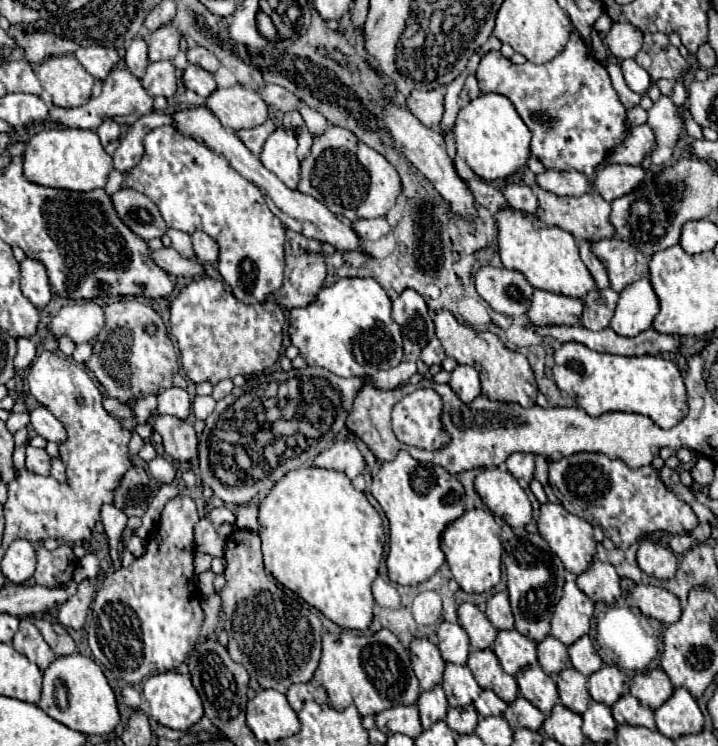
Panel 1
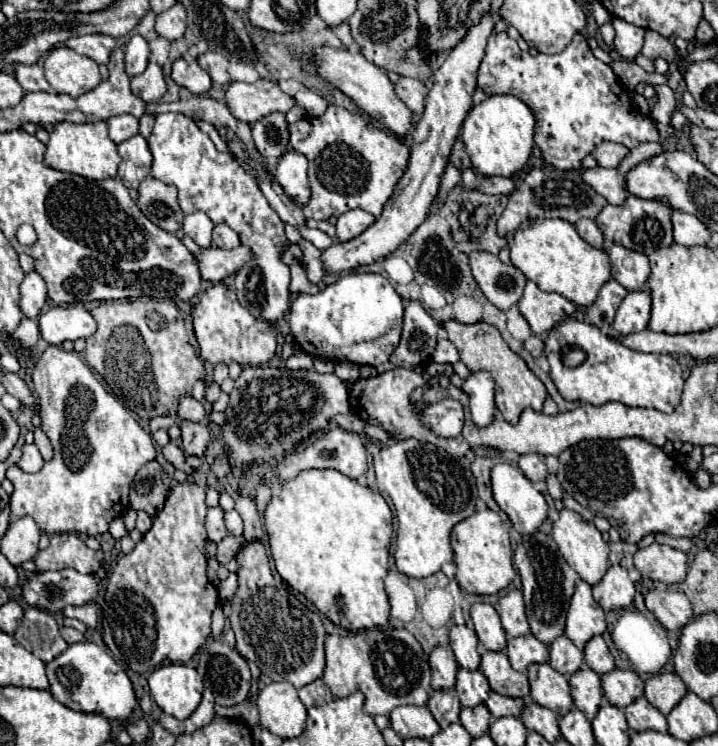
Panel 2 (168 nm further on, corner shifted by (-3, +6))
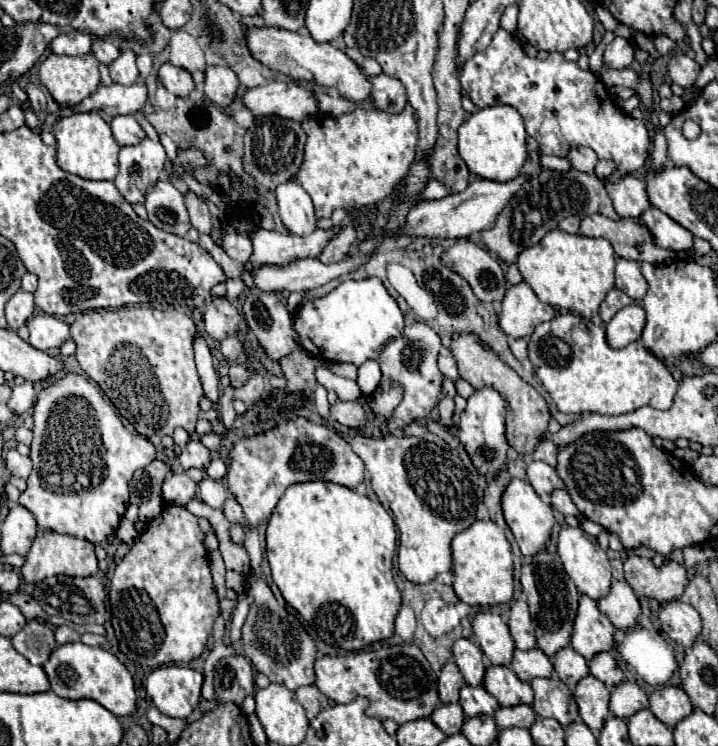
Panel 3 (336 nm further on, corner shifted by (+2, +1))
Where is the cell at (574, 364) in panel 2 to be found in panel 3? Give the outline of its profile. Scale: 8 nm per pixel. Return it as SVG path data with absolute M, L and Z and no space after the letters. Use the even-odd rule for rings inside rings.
M560 315L548 323L540 323L528 341L528 353L536 365L536 375L562 413L622 415L642 405L666 411L678 387L664 361L646 351L640 343L614 349L608 345L600 325L588 323L578 315ZM578 325L588 327L588 345L584 347L572 339L572 329Z

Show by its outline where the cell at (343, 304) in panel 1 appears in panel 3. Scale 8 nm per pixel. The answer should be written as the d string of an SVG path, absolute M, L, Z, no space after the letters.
M378 277L362 279L362 281L342 281L336 289L332 289L328 295L318 299L304 301L298 311L292 315L292 327L298 335L298 343L306 353L310 353L316 359L324 359L330 363L352 363L360 367L366 359L378 359L382 347L398 337L404 329L404 315L396 301L388 295L386 287Z

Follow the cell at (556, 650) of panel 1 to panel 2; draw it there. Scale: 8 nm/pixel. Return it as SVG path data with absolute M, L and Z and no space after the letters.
M559 636L549 646L549 664L561 674L573 674L583 664L583 650L579 650L567 636Z

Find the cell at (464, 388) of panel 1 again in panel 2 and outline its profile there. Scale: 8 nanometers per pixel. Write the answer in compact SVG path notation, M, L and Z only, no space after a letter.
M481 370L471 374L463 382L463 392L469 396L469 408L471 418L479 428L489 426L495 420L495 384L489 372Z

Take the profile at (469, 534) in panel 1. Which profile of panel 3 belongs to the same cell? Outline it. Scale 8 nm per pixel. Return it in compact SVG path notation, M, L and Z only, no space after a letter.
M490 519L474 521L468 529L460 531L452 539L452 563L454 563L454 591L460 601L468 605L500 605L508 603L514 593L512 553L504 531Z

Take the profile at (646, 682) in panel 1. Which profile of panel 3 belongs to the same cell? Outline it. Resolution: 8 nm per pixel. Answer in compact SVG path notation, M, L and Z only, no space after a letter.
M666 685L662 689L656 689L654 693L648 695L648 701L650 701L648 709L670 729L688 713L692 713L692 703L680 687Z

